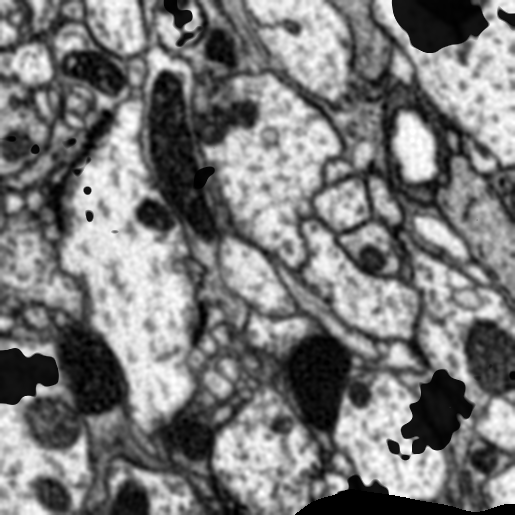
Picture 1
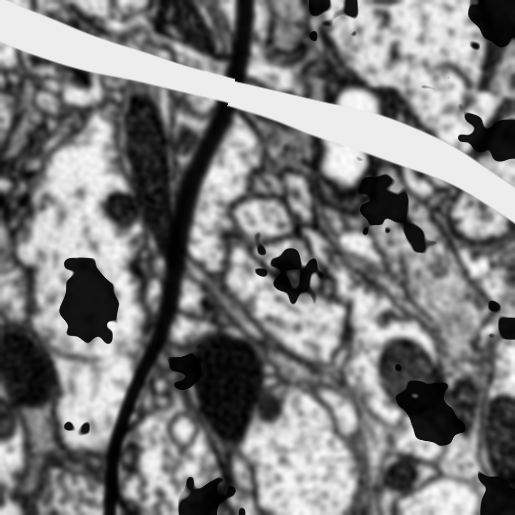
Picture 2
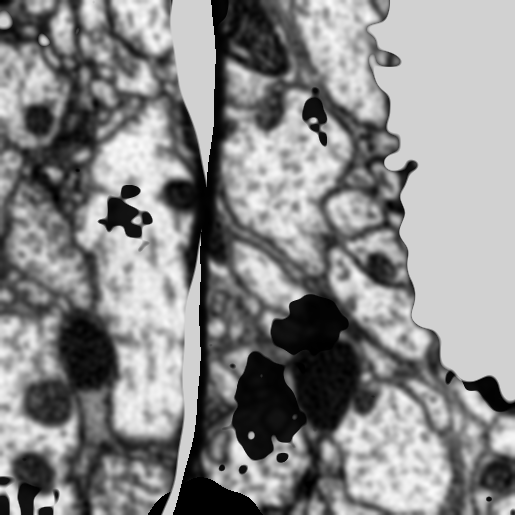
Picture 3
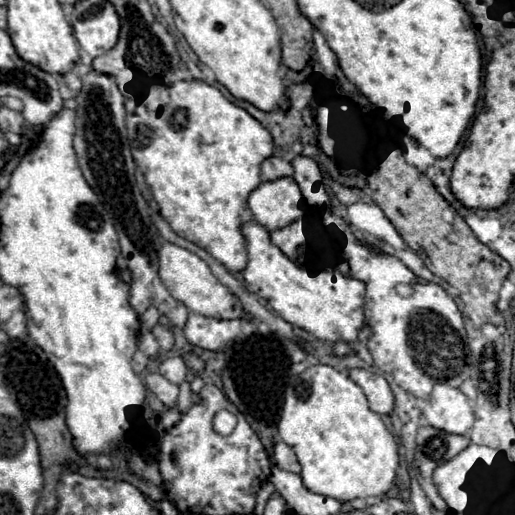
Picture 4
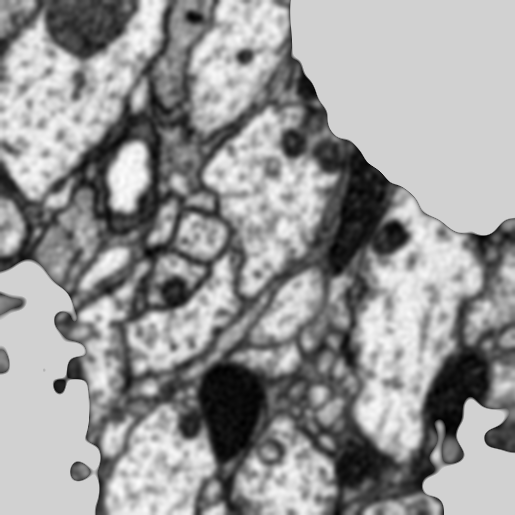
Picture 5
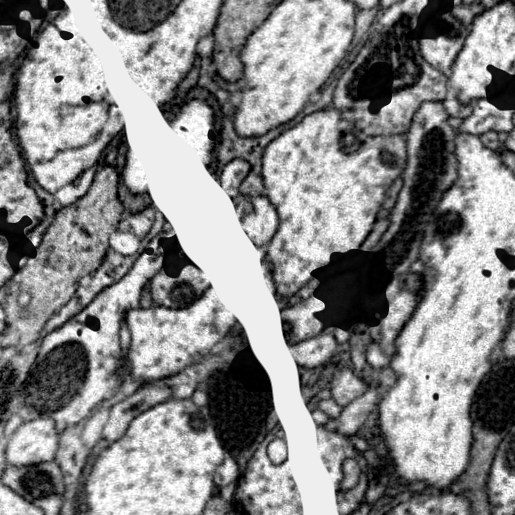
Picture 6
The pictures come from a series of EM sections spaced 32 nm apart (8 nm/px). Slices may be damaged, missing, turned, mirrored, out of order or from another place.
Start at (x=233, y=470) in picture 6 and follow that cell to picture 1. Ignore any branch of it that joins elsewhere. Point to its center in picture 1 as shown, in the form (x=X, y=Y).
(x=341, y=464)

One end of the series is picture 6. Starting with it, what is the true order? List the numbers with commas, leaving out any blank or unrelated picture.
6, 3, 2, 4, 5, 1

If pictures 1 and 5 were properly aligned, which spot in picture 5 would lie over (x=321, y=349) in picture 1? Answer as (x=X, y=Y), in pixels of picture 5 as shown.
(x=226, y=379)

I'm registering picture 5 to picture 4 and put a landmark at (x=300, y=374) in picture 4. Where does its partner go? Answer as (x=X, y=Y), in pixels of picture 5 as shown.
(x=191, y=409)

